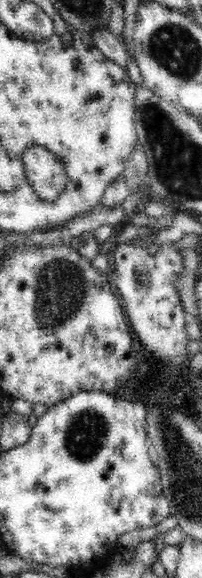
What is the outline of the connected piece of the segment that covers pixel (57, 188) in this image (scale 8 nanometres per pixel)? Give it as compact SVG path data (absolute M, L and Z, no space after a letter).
M33 145L23 153L23 169L29 186L43 200L55 202L67 181L64 165L44 147Z

